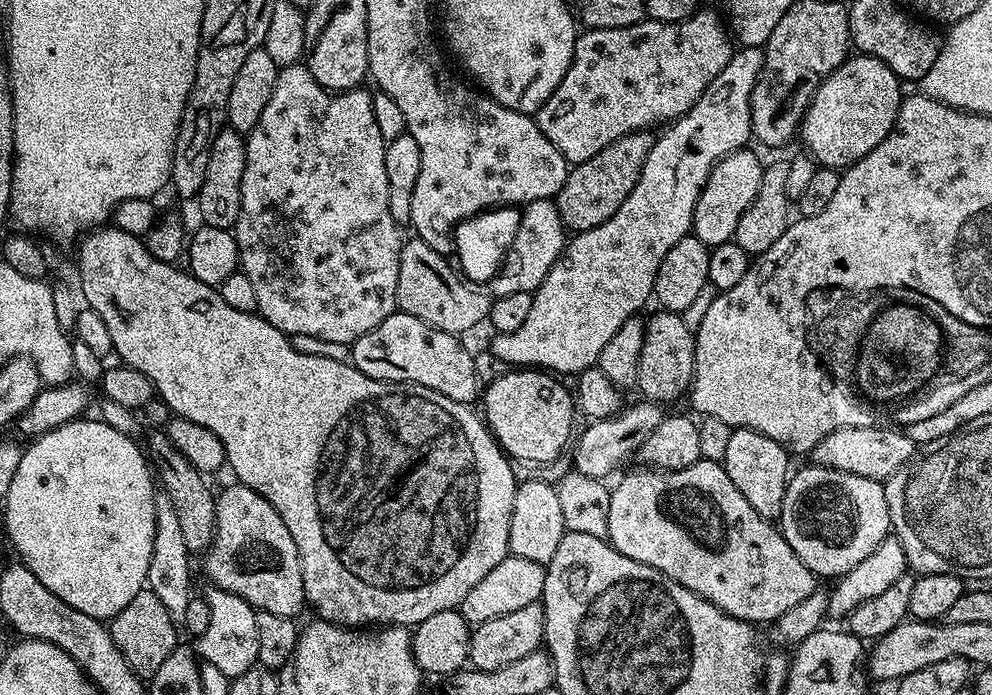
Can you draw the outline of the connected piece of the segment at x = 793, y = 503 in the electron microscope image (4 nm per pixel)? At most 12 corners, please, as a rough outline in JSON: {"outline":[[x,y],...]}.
{"outline":[[791,473],[778,527],[817,577],[889,539],[881,481]]}

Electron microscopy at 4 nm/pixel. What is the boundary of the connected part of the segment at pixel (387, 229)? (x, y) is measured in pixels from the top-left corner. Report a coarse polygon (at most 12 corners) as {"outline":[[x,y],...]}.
{"outline":[[281,67],[240,268],[289,338],[397,311],[373,93]]}

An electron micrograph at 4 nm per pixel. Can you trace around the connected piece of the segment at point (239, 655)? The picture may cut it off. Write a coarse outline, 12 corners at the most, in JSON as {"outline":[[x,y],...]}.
{"outline":[[207,591],[210,626],[195,641],[235,678],[258,664],[257,609]]}

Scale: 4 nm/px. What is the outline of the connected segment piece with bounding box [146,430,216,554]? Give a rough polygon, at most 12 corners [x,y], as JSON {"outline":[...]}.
{"outline":[[162,430],[146,452],[189,553],[215,532],[215,495]]}

